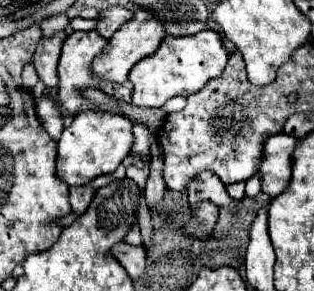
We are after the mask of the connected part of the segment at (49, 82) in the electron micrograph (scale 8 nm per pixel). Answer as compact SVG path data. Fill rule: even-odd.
M59 32L51 38L41 38L33 56L33 64L35 70L41 78L41 82L47 88L55 88L57 86L57 64L59 64L59 56L61 56L61 46L65 42L67 34Z

